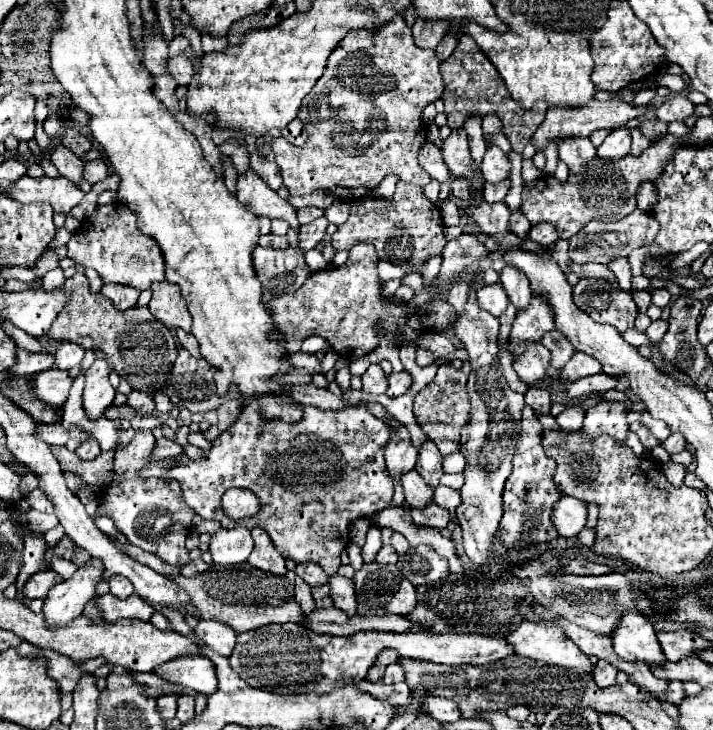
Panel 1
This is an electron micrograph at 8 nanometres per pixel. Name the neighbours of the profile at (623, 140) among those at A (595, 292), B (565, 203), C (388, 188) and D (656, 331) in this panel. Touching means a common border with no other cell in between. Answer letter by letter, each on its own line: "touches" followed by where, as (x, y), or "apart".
A: apart
B: touches (612, 160)
C: apart
D: apart

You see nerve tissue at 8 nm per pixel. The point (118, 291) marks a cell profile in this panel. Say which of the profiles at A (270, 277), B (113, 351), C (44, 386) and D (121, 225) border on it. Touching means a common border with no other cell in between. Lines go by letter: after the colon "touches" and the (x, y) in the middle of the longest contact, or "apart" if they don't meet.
A: apart
B: touches (113, 304)
C: apart
D: touches (124, 284)

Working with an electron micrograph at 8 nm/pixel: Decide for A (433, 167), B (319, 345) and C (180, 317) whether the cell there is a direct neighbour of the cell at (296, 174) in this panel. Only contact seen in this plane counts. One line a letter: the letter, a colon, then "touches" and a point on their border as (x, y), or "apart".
A: touches (418, 161)
B: apart
C: apart

